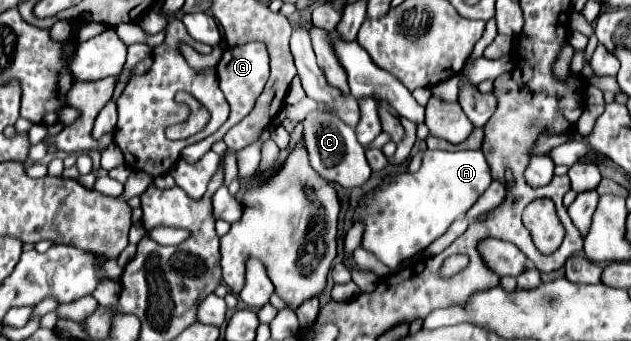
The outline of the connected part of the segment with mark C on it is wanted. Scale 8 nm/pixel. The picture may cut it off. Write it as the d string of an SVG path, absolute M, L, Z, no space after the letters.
M321 109L313 111L303 121L303 135L305 135L311 167L323 179L331 183L339 183L345 189L353 189L353 187L361 187L371 177L371 167L365 157L365 149L355 139L355 131L349 125L345 125L337 115L325 113Z

